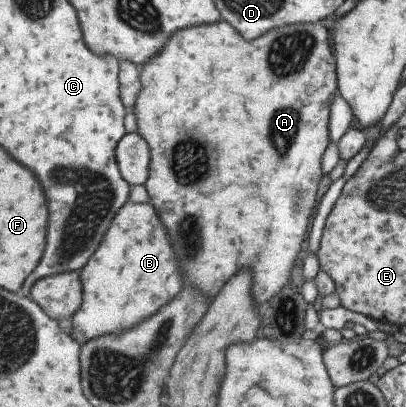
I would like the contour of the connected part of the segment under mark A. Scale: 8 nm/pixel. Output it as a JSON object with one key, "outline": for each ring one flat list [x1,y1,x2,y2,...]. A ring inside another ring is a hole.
{"outline":[[217,22,211,26,197,26,179,30,163,48,151,57,139,69,140,94,136,96,133,114,136,118,136,133,145,140,150,154,148,175,142,184,147,191,148,203,153,207,157,218,161,220,169,244,173,248,177,270,181,270,183,280,203,292,207,298,213,298,221,290,221,286,237,274,239,270,251,272,251,298,255,304,267,302,273,294,277,294,290,279,291,268,296,264,295,258,309,220,315,214,316,186,321,180,321,155,330,142,328,135,329,105,338,94,336,89,335,61,328,45,328,32,321,24,313,26,283,26,259,36,253,42,245,42,227,22]]}

